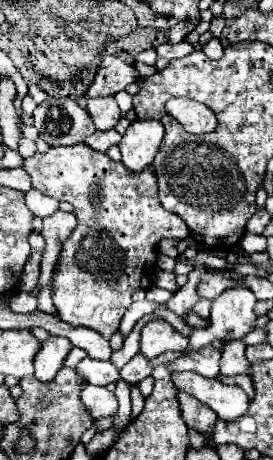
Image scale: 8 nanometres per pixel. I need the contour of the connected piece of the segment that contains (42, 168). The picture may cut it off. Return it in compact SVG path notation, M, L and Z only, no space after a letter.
M86 144L66 148L56 146L50 148L46 154L36 152L32 158L24 160L22 168L30 174L32 188L56 200L68 200L74 206L74 214L78 220L76 228L62 246L62 262L58 266L58 272L54 274L52 298L58 316L72 326L86 326L100 332L104 338L110 338L118 330L120 320L128 310L128 306L136 300L142 300L146 290L150 288L156 270L158 242L166 236L188 238L190 230L186 222L160 206L156 174L152 168L132 172L122 162L114 162L110 160L108 154L96 152Z

